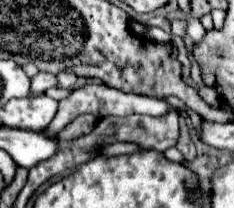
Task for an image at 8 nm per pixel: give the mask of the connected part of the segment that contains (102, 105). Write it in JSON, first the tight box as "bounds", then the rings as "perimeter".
{"bounds":[44,85,178,137],"perimeter":[[[84,85],[84,87],[70,91],[70,95],[60,101],[60,109],[58,109],[56,117],[52,119],[52,123],[44,129],[44,135],[54,137],[66,123],[70,123],[72,119],[76,119],[82,113],[90,113],[90,115],[102,119],[102,117],[108,117],[108,115],[124,117],[124,115],[132,115],[132,113],[146,113],[146,115],[154,115],[154,117],[164,117],[170,111],[178,111],[178,109],[172,107],[170,103],[162,101],[162,99],[150,99],[150,97],[140,97],[140,95],[134,95],[134,93],[124,93],[124,91],[108,87],[108,85]]]}

